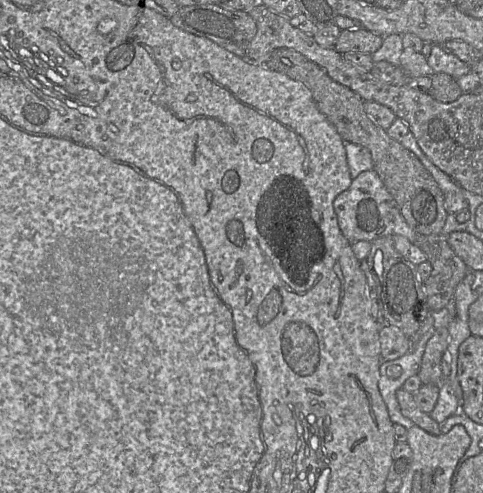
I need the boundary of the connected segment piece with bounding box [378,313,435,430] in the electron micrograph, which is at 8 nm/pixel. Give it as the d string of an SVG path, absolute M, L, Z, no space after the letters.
M430 313L419 330L409 337L411 340L409 351L398 359L383 361L380 365L378 387L389 417L393 423L400 424L407 430L415 424L401 413L396 392L403 388L409 377L418 374L426 344L434 331L434 321Z

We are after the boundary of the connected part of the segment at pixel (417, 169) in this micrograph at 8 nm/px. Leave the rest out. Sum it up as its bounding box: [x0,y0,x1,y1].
[265,48,448,234]

